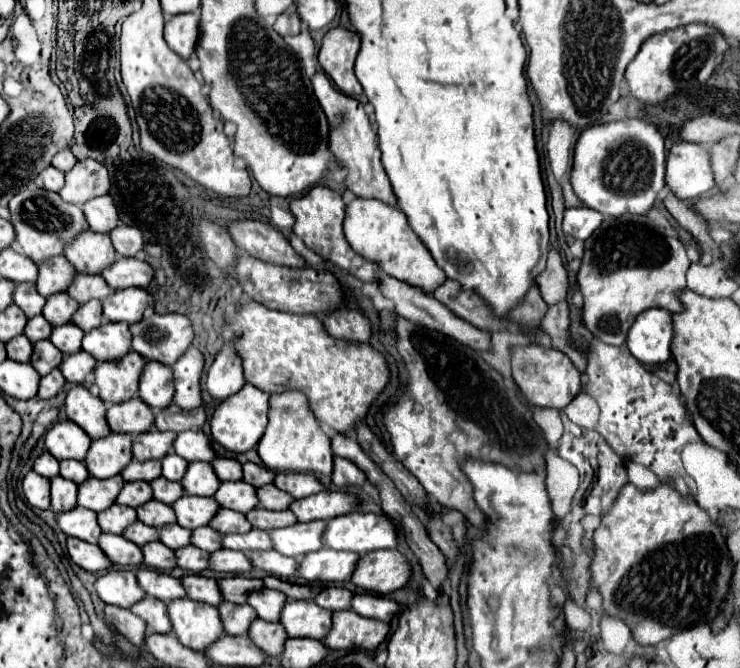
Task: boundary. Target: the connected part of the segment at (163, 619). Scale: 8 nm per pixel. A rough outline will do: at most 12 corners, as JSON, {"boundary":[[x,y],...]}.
{"boundary":[[144,597],[130,607],[154,633],[170,633],[166,603]]}

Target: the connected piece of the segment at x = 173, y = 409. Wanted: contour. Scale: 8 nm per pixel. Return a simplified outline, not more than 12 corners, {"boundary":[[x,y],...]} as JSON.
{"boundary":[[170,405],[156,413],[158,431],[202,429],[206,409]]}

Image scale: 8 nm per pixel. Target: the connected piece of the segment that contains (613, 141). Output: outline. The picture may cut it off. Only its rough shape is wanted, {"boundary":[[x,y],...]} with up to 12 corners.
{"boundary":[[644,119],[578,135],[570,185],[590,209],[644,215],[666,149]]}

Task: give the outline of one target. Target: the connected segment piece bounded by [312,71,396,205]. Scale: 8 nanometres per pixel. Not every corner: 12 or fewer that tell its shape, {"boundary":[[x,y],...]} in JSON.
{"boundary":[[312,77],[346,189],[396,205],[364,105]]}

